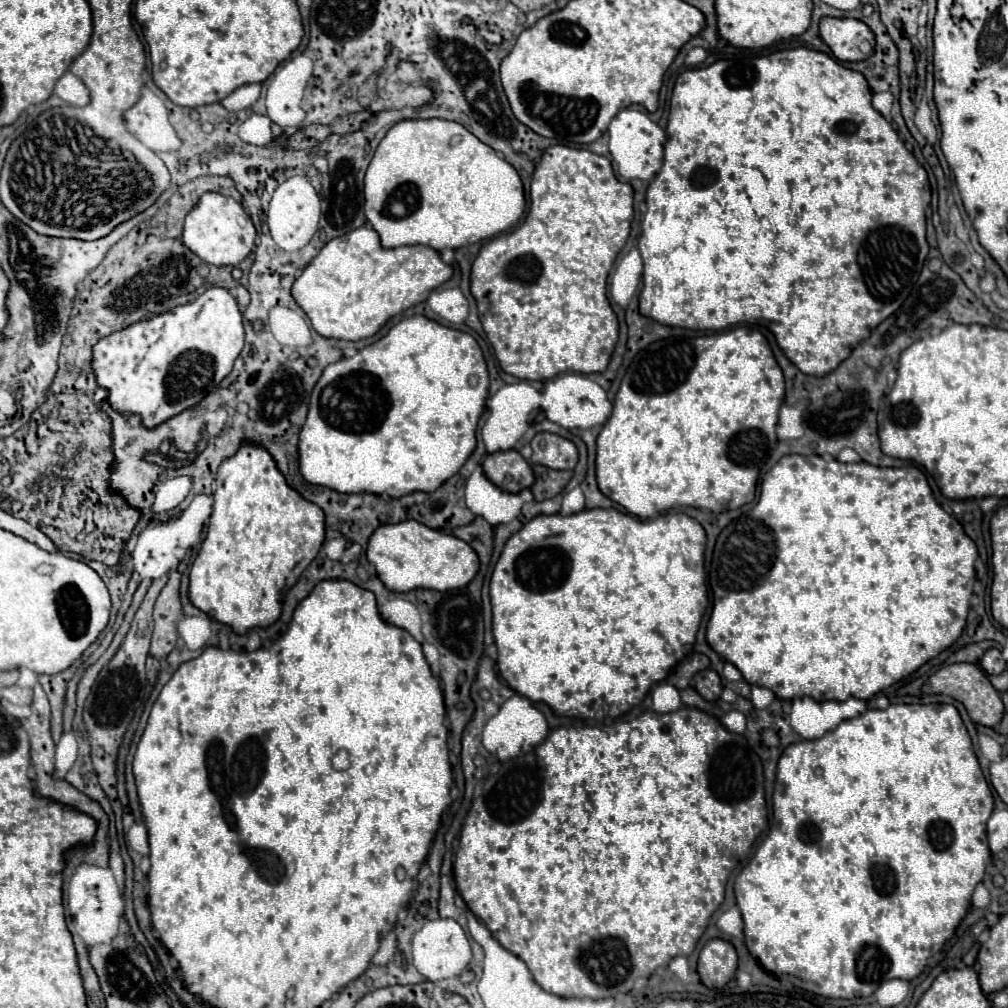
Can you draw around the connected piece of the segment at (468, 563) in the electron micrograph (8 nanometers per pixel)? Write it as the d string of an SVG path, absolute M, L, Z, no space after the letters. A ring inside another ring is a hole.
M403 521L395 525L381 525L369 537L367 561L375 565L377 577L389 591L405 593L411 589L449 591L465 587L479 569L477 553L461 539L443 535L417 521Z

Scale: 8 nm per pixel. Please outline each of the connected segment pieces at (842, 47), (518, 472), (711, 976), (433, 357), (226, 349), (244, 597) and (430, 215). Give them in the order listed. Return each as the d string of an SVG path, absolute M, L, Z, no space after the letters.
M823 17L819 35L839 61L863 61L875 47L873 31L863 21L849 17Z
M513 449L487 455L483 471L499 489L509 493L519 493L521 489L533 485L531 465Z
M711 939L703 945L697 959L697 973L701 983L709 989L723 987L737 969L735 947L725 939Z
M413 315L407 319L401 319L395 327L389 329L385 337L379 341L363 347L357 355L353 357L343 357L331 365L325 367L323 375L319 377L317 385L313 387L311 401L309 401L309 413L305 419L305 425L299 433L299 471L305 481L321 487L329 487L333 491L341 493L375 493L375 495L389 495L389 497L403 497L415 491L431 493L439 485L443 485L449 477L453 477L461 465L469 459L473 453L477 441L475 441L475 429L477 421L485 409L485 399L487 399L487 387L489 387L489 375L487 375L487 365L483 359L483 353L477 345L477 341L463 331L439 325L437 321L431 321L423 315Z
M219 287L207 289L199 299L187 305L179 305L173 311L155 315L151 319L137 321L113 335L99 339L93 345L91 367L95 381L101 389L107 389L107 403L121 411L121 415L139 417L141 425L155 429L157 425L177 417L179 413L195 407L205 399L233 369L235 357L243 349L243 323L235 297Z
M241 445L241 449L225 459L221 465L219 465L219 471L217 471L217 491L215 491L215 505L213 505L213 513L211 513L211 521L209 521L209 527L207 527L207 535L203 539L203 545L199 549L199 555L191 567L191 573L189 573L189 601L193 607L201 609L203 613L207 613L211 619L215 619L217 623L221 625L227 625L231 627L237 635L245 635L247 631L255 629L255 627L269 627L275 619L279 619L281 615L281 607L283 607L283 593L287 591L287 585L295 585L299 575L307 569L307 565L317 557L321 545L323 545L323 539L325 539L325 515L323 511L305 501L297 491L293 491L287 483L285 483L285 477L281 475L281 471L277 469L273 457L263 449L263 447L253 447L253 445Z
M407 119L407 121L399 121L395 123L389 133L383 137L383 141L379 143L364 178L364 204L363 211L367 221L373 225L373 229L379 233L381 237L381 245L383 247L401 247L401 245L429 245L437 251L441 249L457 249L457 247L465 247L483 239L489 239L501 231L507 231L509 227L513 227L519 217L525 211L525 195L523 195L523 183L517 175L517 171L505 161L501 159L489 145L481 143L473 133L469 133L463 125L455 123L455 121L445 121L445 119Z

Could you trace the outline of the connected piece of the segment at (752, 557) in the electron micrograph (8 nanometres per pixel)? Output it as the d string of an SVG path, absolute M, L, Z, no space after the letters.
M785 455L779 463L763 477L761 495L755 507L741 521L731 521L717 537L711 567L709 585L713 591L713 611L707 623L707 643L725 661L731 661L751 685L767 687L779 699L811 697L817 701L845 701L849 697L869 699L885 687L911 675L925 661L939 655L943 649L953 645L967 621L969 597L975 583L975 559L977 547L963 533L959 521L945 513L933 499L927 477L921 469L909 465L899 469L875 467L865 461L845 465L837 459L825 461L819 455Z

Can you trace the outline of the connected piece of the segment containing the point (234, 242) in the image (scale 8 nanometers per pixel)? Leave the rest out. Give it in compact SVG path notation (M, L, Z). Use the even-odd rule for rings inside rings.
M213 191L201 195L201 199L197 201L197 207L189 211L183 225L185 247L189 247L189 251L193 251L197 257L201 257L205 263L211 263L211 265L241 263L255 247L255 237L257 237L255 227L249 215L243 211L241 203Z

